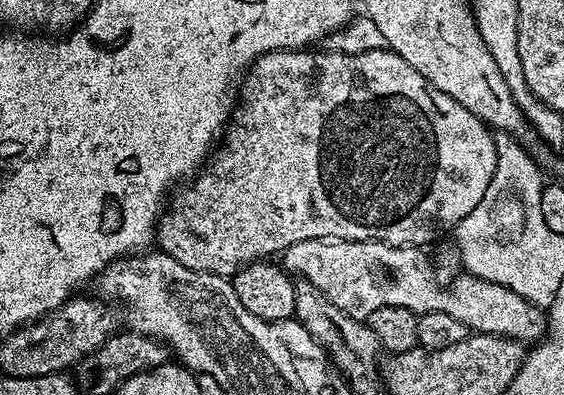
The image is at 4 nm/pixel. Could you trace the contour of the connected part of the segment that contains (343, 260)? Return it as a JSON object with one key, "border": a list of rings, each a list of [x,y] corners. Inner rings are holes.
{"border":[[[302,240],[284,250],[282,265],[294,275],[305,274],[302,272],[307,269],[307,276],[331,304],[356,320],[366,321],[370,313],[386,306],[406,308],[419,315],[438,311],[440,293],[448,293],[445,284],[434,277],[421,249],[414,243],[389,241]]]}

